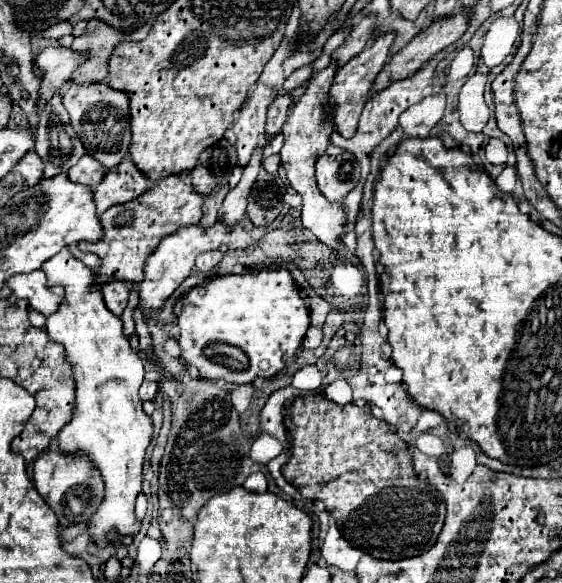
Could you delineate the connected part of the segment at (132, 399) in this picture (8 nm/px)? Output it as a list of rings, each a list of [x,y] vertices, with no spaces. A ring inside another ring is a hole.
[[[64,247],[64,251],[54,255],[52,259],[48,259],[42,265],[42,271],[48,275],[50,283],[60,283],[66,289],[64,303],[54,315],[46,319],[46,331],[50,339],[64,345],[66,359],[72,363],[72,369],[76,373],[74,419],[72,423],[62,427],[58,435],[58,451],[64,455],[82,453],[100,471],[104,479],[104,499],[98,511],[86,521],[86,533],[98,547],[110,547],[114,545],[110,531],[116,531],[118,537],[140,533],[140,521],[136,519],[134,503],[142,491],[142,467],[144,467],[146,449],[152,441],[152,419],[142,411],[142,399],[138,397],[140,383],[144,381],[144,363],[140,361],[138,353],[130,347],[128,339],[124,337],[120,317],[112,315],[106,309],[100,287],[92,287],[92,269],[88,269],[82,261],[74,259],[68,247]]]

